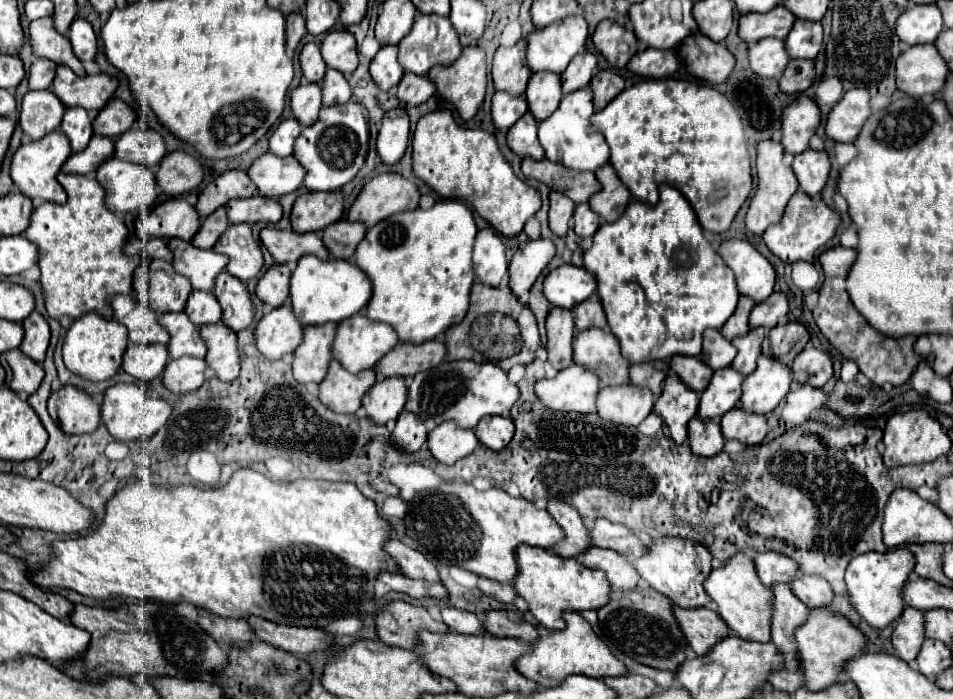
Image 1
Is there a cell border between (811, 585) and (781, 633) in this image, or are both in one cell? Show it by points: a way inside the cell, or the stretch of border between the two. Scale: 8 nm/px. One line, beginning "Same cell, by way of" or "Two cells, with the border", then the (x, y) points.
Two cells, with the border (789, 583), (790, 590), (794, 593), (794, 596), (797, 596), (798, 600), (801, 600), (804, 604), (806, 604), (806, 606), (808, 606), (809, 609)

